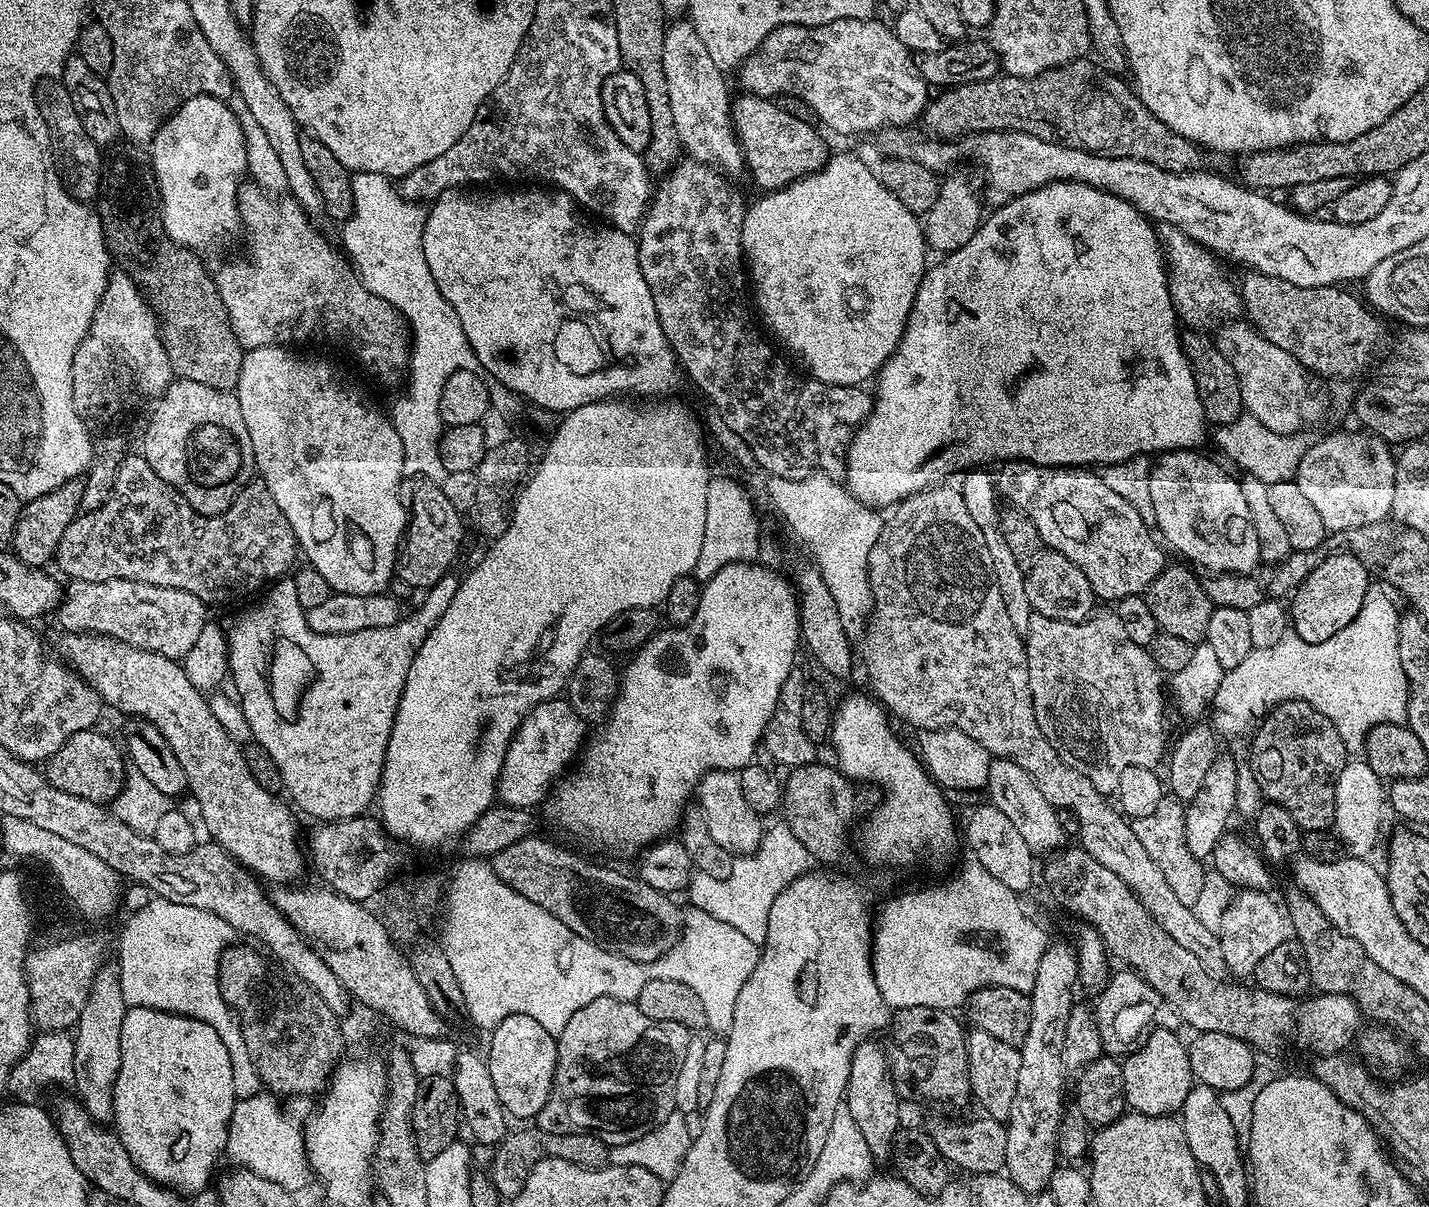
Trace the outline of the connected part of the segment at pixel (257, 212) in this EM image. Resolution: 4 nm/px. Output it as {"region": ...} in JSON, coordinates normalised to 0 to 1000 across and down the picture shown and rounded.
{"region":[[[171,151],[168,153],[168,160],[165,162],[165,172],[168,175],[168,184],[169,192],[174,195],[174,215],[168,215],[166,219],[157,219],[154,223],[150,223],[150,231],[153,237],[153,244],[155,244],[155,250],[160,254],[160,263],[161,270],[167,280],[167,283],[171,290],[174,288],[183,288],[183,287],[210,287],[207,285],[230,285],[232,288],[239,288],[241,292],[244,292],[256,307],[260,312],[267,312],[272,318],[277,318],[283,314],[286,307],[286,297],[287,294],[287,275],[284,271],[282,262],[278,258],[273,250],[259,244],[256,237],[252,232],[251,228],[248,225],[246,218],[242,215],[241,210],[237,205],[235,205],[216,183],[216,176],[211,169],[204,164],[195,166],[192,162],[188,161],[178,151]]]}

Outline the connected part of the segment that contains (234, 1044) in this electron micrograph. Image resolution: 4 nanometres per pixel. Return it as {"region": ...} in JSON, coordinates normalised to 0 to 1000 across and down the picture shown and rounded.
{"region":[[[111,744],[104,746],[104,749],[99,750],[90,761],[90,766],[84,775],[83,804],[86,826],[90,833],[94,835],[110,835],[114,838],[124,838],[126,842],[144,847],[144,850],[150,850],[150,853],[153,853],[153,860],[155,860],[155,864],[158,866],[161,873],[164,886],[164,906],[166,911],[177,910],[183,904],[182,891],[175,877],[175,870],[169,857],[168,842],[154,825],[154,797],[158,791],[158,786],[163,781],[162,768],[155,764],[153,757],[147,757],[147,754],[139,754],[139,751],[127,751],[125,747]]]}

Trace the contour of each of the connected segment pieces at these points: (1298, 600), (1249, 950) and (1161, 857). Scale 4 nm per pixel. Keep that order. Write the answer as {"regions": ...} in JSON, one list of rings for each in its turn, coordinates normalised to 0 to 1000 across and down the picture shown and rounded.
{"regions":[[[[943,456],[933,457],[922,469],[920,469],[920,472],[917,472],[917,479],[911,481],[904,491],[903,520],[915,534],[924,534],[934,529],[936,522],[942,522],[942,519],[950,512],[950,505],[953,505],[958,486],[957,473],[953,466],[950,466],[950,462],[948,462]]],[[[868,737],[863,742],[861,748],[856,756],[855,767],[852,769],[851,773],[855,784],[857,803],[865,808],[863,809],[875,809],[883,794],[897,780],[902,778],[903,767],[899,756],[898,759],[887,741],[884,737]]],[[[815,658],[808,672],[802,677],[794,680],[794,685],[796,698],[799,698],[802,708],[808,711],[810,721],[816,727],[816,732],[822,742],[826,746],[827,751],[834,752],[841,737],[841,731],[844,722],[843,717],[836,709],[833,708],[833,701],[830,701],[830,678],[829,677],[829,667],[819,658]]]]}

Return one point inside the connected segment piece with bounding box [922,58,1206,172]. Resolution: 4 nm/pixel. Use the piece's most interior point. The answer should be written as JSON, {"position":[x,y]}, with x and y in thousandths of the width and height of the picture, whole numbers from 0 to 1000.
{"position":[756,86]}

